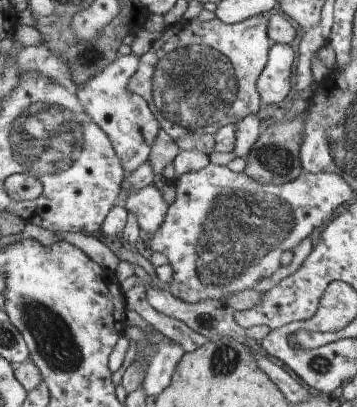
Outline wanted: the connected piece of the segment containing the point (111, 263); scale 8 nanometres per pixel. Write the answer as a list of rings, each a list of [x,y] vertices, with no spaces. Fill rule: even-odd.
[[[58,230],[55,232],[60,242],[66,241],[70,245],[81,249],[90,259],[93,259],[103,268],[114,271],[118,267],[120,260],[116,253],[112,252],[110,247],[96,237],[84,235],[81,232],[60,232]]]

